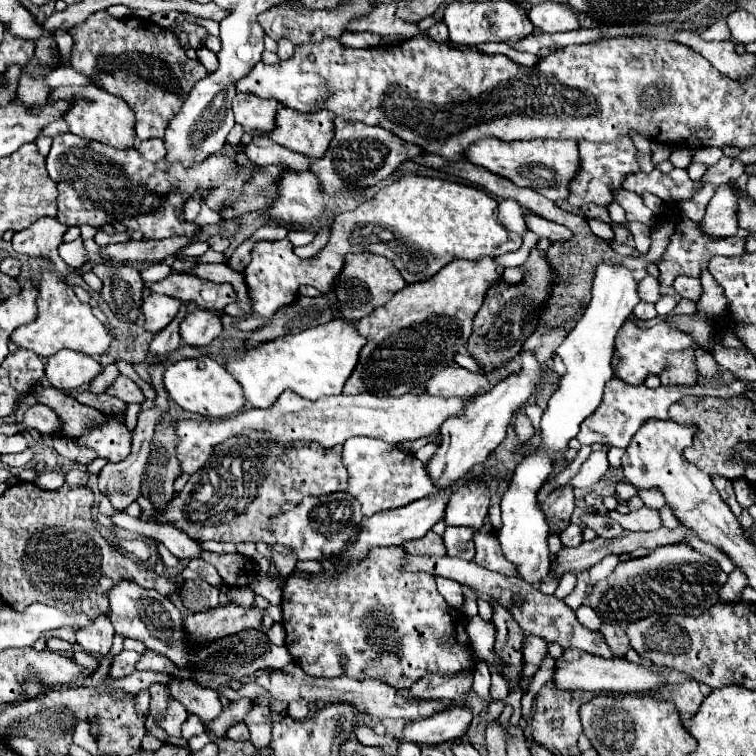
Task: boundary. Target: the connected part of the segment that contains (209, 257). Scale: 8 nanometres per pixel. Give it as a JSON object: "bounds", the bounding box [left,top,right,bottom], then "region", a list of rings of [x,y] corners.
{"bounds":[194,249,229,264],"region":[[[209,249],[206,253],[199,257],[194,258],[197,263],[225,263],[227,264],[229,261],[229,257],[227,257],[224,253],[218,253]]]}

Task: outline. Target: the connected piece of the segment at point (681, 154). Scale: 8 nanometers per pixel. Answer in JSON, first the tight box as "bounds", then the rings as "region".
{"bounds":[669,149,691,169],"region":[[[673,149],[669,161],[675,165],[675,167],[681,167],[681,169],[687,169],[689,161],[691,161],[691,155],[689,155],[689,149]]]}

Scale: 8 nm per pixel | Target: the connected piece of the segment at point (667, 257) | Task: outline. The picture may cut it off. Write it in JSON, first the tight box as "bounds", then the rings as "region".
{"bounds":[657,212,745,287],"region":[[[679,212],[678,215],[659,217],[659,221],[675,223],[675,231],[669,239],[669,245],[667,245],[665,253],[661,255],[661,259],[657,261],[657,267],[661,271],[661,285],[665,285],[665,287],[671,287],[675,277],[679,277],[679,275],[701,277],[701,273],[707,269],[709,259],[715,257],[715,255],[733,257],[733,255],[743,255],[745,253],[745,239],[741,239],[741,237],[715,237],[713,239],[713,235],[705,235],[705,231],[699,227],[699,223],[679,215]]]}

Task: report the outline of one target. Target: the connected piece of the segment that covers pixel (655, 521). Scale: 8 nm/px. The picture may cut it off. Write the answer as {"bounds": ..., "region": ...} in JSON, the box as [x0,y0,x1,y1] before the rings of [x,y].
{"bounds":[607,507,661,531],"region":[[[643,507],[639,511],[631,511],[627,515],[621,515],[613,509],[613,511],[607,511],[607,515],[611,519],[615,519],[627,531],[655,531],[661,527],[659,513],[653,509],[647,509],[647,507]]]}

